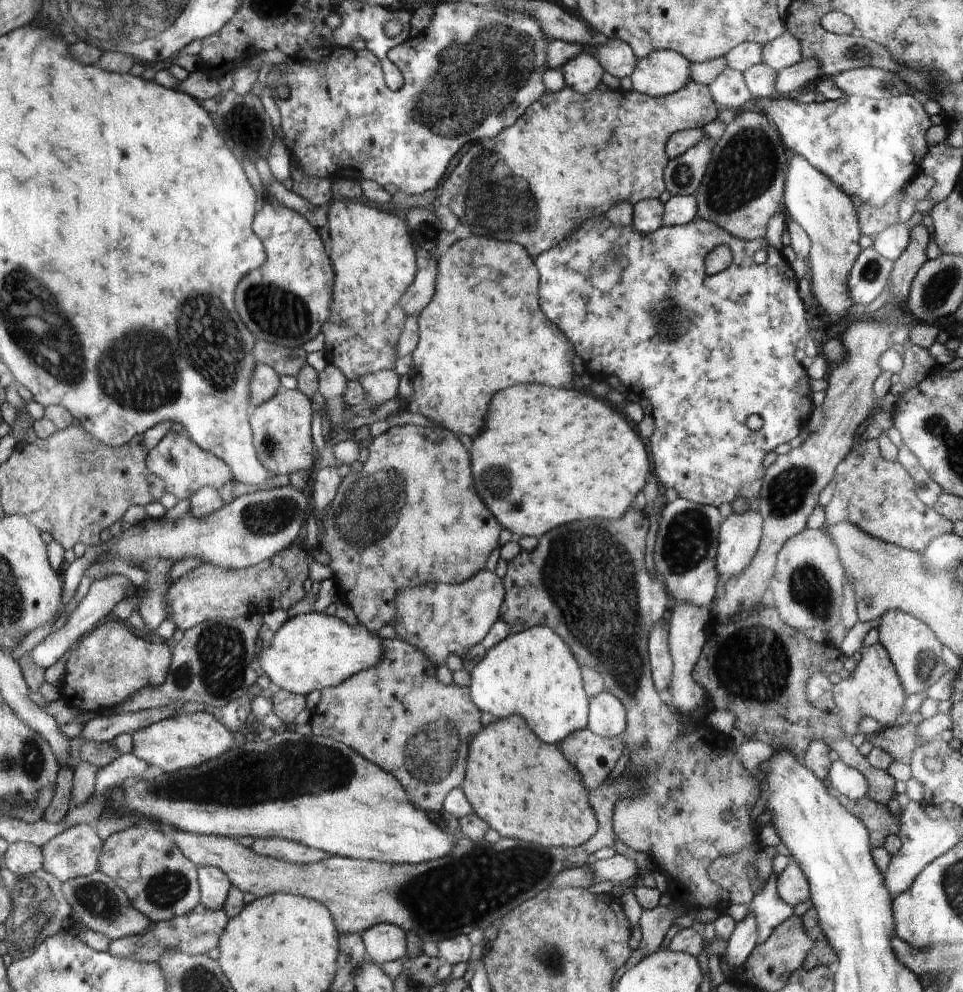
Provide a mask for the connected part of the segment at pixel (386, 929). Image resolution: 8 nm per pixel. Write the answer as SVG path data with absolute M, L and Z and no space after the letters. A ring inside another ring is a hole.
M378 924L361 935L367 959L378 965L405 957L406 933L392 924Z

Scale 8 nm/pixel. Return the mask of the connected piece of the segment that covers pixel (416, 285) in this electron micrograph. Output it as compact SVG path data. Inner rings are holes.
M432 253L431 264L425 269L418 270L412 286L404 292L400 306L407 314L408 318L417 316L423 308L428 306L428 302L432 300L434 294L434 280L436 280L436 258L437 253Z

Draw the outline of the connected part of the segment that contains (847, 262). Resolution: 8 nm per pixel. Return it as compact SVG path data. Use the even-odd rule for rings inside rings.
M791 155L786 174L782 209L788 220L796 222L811 241L810 272L812 294L820 312L836 320L849 316L854 300L850 296L848 280L862 252L859 240L863 236L858 226L857 212L848 196L800 155Z

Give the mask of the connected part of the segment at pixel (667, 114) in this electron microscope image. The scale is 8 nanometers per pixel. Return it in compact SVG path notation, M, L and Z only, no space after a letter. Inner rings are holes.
M693 81L686 82L680 90L664 97L650 97L622 88L607 88L604 92L594 88L589 94L579 94L567 87L559 92L546 90L542 98L510 126L510 130L502 130L498 137L490 138L490 142L485 139L484 142L471 144L456 168L442 182L440 204L458 216L472 234L518 242L532 258L536 258L540 252L564 242L570 234L582 228L582 224L592 220L592 216L602 216L608 208L620 202L634 206L642 200L659 199L665 190L663 172L669 162L665 150L670 136L682 130L707 126L717 118L719 111L720 107L714 103L707 86ZM558 132L562 134L566 148L562 152L558 152ZM511 172L526 182L508 182L504 177ZM594 174L602 174L606 180L612 178L612 182L600 188L602 192L594 192Z

